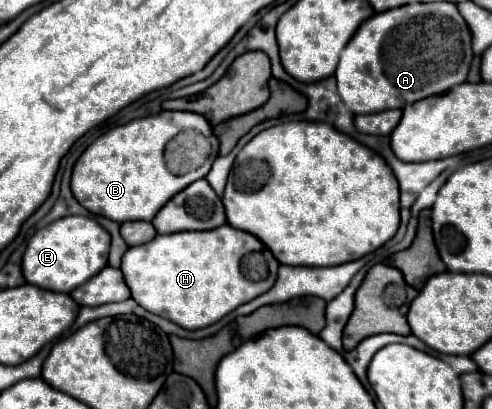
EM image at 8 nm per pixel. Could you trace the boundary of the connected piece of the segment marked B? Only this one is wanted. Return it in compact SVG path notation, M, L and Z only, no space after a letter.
M162 111L104 133L74 163L72 195L90 213L116 223L152 221L170 197L194 181L194 177L174 177L164 165L164 145L186 129L196 129L214 141L210 123L202 115L188 111Z

